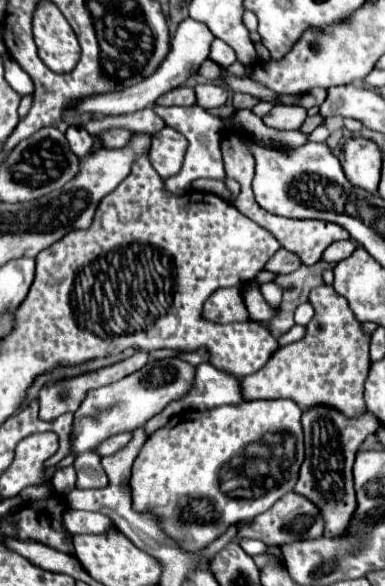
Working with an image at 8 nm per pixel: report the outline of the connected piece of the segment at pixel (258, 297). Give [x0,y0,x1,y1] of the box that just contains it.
[245,282,279,322]

